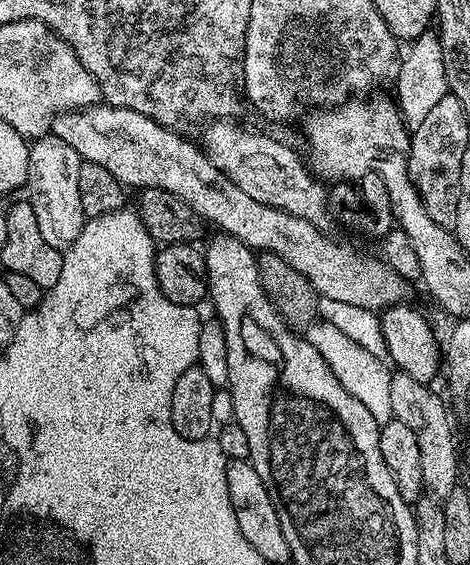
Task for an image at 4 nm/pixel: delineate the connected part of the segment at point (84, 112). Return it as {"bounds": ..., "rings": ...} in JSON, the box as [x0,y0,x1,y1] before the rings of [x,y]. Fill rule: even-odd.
{"bounds":[54,103,406,313],"rings":[[[101,103],[65,113],[55,123],[54,134],[74,146],[81,161],[89,160],[105,167],[129,189],[160,187],[189,204],[201,221],[217,224],[221,233],[238,238],[253,250],[278,254],[278,258],[290,262],[298,274],[305,276],[320,296],[362,306],[375,313],[405,299],[406,281],[388,263],[359,256],[324,236],[321,229],[305,218],[250,198],[250,194],[238,190],[226,173],[214,166],[203,147],[191,144],[184,137],[187,135],[146,118],[146,114]]]}

